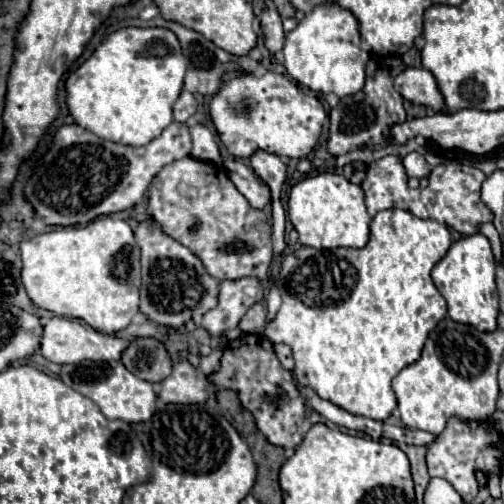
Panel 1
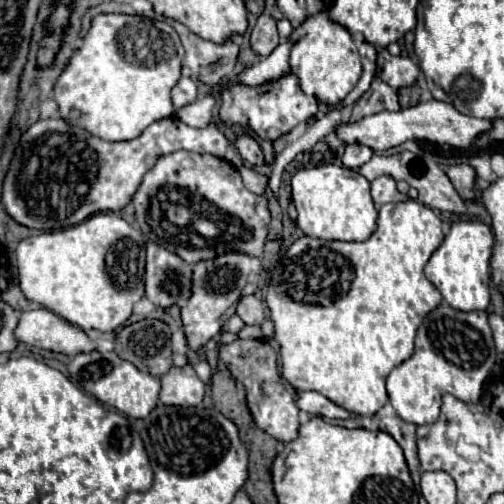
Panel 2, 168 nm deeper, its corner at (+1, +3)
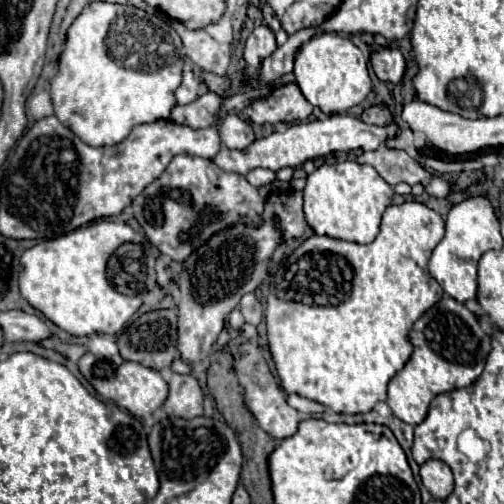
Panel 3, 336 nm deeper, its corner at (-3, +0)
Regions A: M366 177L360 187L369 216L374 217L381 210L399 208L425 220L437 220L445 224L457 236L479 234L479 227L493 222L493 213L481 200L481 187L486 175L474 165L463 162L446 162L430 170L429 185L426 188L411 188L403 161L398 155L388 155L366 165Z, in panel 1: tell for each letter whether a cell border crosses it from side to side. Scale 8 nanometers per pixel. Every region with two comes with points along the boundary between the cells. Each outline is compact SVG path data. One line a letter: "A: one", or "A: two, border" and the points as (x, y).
A: one

